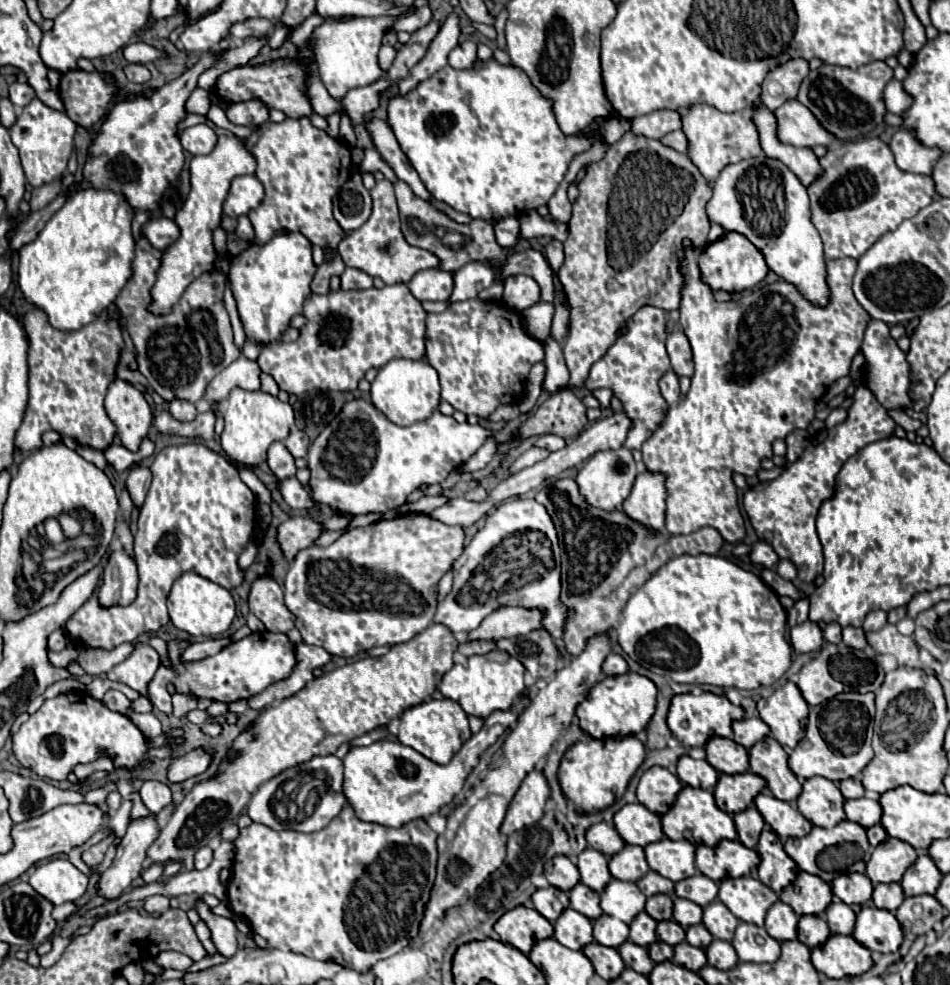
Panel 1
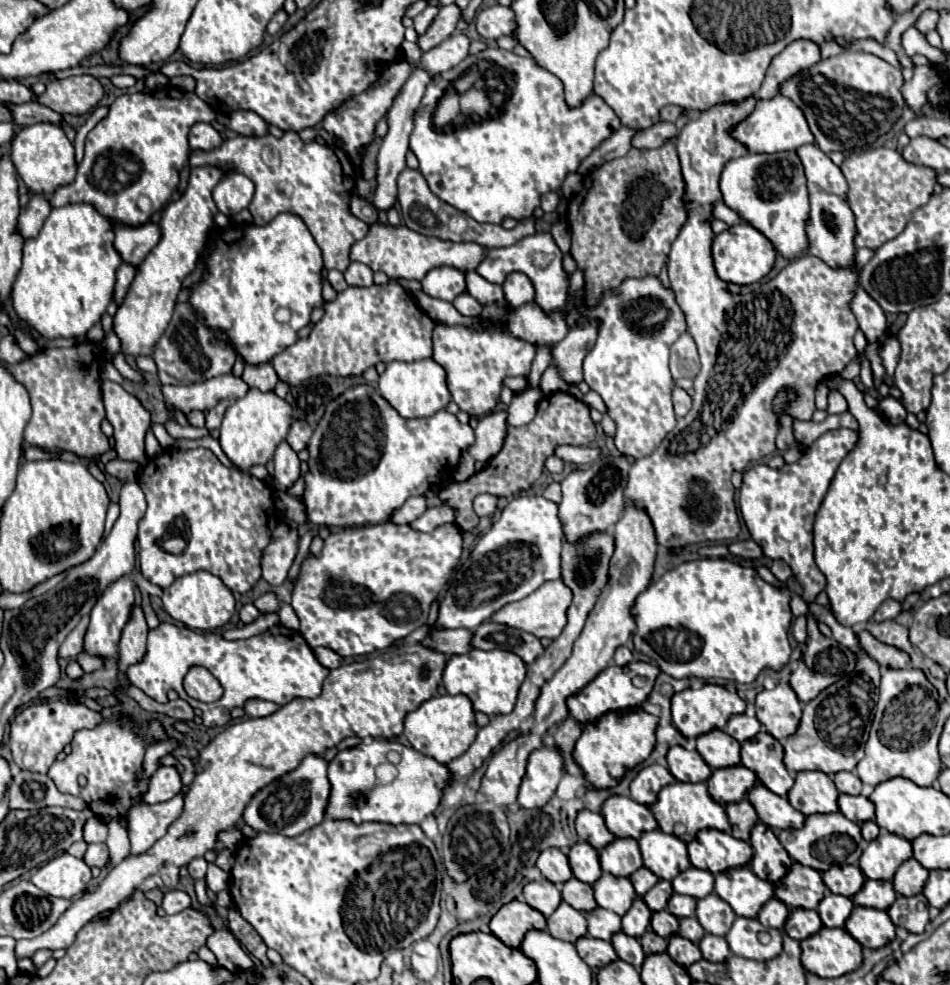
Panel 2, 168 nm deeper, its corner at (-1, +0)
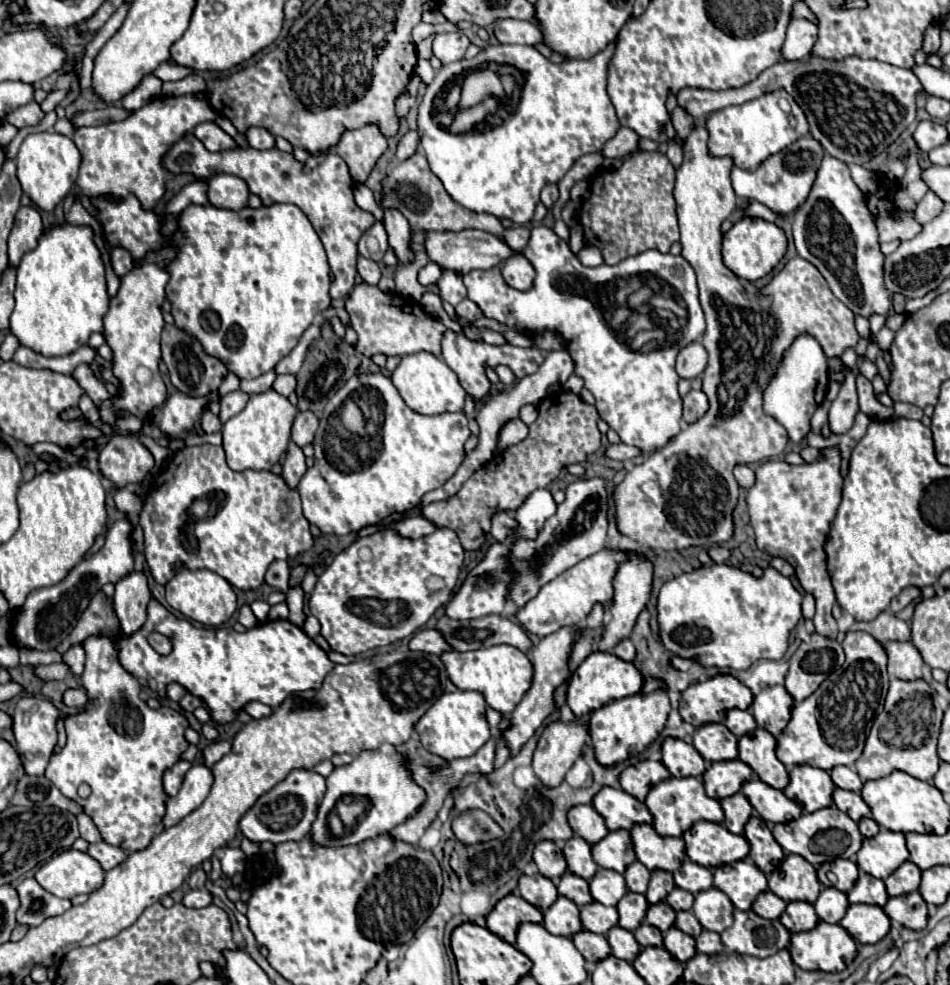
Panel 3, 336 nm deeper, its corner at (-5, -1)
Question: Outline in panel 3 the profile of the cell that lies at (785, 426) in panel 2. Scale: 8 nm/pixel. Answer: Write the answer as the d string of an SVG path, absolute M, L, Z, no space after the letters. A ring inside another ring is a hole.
M800 334L800 338L796 338L796 342L792 342L792 346L784 352L776 374L770 378L764 390L762 410L786 428L792 442L800 442L810 432L810 418L826 396L830 382L828 372L828 358L820 342L816 342L816 338L810 334Z

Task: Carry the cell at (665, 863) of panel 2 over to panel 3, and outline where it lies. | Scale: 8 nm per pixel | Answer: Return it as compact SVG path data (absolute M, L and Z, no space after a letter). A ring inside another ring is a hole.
M636 824L630 830L636 858L648 870L676 872L686 856L684 840L672 836L660 836L650 824Z

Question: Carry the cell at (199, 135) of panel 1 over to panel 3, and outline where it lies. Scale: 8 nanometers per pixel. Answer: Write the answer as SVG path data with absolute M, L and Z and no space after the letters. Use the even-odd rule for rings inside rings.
M202 122L200 126L194 128L194 136L210 150L210 152L218 152L218 150L232 150L236 148L236 142L214 122Z

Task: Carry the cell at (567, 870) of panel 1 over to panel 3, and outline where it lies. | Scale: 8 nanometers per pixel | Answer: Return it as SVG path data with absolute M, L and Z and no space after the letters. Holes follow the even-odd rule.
M544 840L544 842L538 842L534 846L534 862L538 866L538 872L550 880L558 880L564 872L566 872L566 858L562 854L562 850L550 842L550 840Z

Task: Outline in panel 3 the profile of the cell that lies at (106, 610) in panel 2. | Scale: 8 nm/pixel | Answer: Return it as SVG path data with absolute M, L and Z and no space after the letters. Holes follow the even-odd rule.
M108 636L84 640L84 650L88 652L88 660L80 684L88 694L88 704L82 712L64 718L66 746L52 754L46 778L66 798L76 800L84 808L104 842L138 852L150 844L156 828L162 824L168 800L162 774L188 748L184 738L188 720L168 706L152 710L140 698L140 682L120 666ZM108 770L112 770L112 776ZM82 782L92 788L88 798L76 794Z

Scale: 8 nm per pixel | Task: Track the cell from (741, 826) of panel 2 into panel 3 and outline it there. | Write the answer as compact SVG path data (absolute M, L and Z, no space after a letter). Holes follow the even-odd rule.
M736 792L736 794L720 800L720 806L724 810L724 826L732 834L742 834L744 824L752 816L752 804L748 802L748 798L744 798L742 792Z

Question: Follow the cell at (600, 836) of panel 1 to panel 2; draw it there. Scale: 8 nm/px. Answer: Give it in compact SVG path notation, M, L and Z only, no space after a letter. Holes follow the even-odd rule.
M580 811L576 817L576 831L580 841L590 843L596 851L604 849L604 845L610 845L616 837L610 833L610 829L604 825L604 817L600 813L592 811Z

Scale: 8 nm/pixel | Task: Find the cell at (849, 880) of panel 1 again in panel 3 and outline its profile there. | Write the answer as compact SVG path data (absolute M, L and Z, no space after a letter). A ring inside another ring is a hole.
M834 858L832 862L826 862L824 866L818 868L818 880L820 880L824 886L834 886L834 888L838 888L838 890L842 890L842 892L848 892L848 890L856 884L856 880L858 880L858 866L856 866L852 860ZM828 870L838 876L836 884L828 882L828 878L826 878L826 872L828 872Z

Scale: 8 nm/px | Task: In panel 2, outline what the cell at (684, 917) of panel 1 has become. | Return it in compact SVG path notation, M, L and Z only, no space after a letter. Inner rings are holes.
M674 895L668 901L668 907L666 909L668 909L668 913L672 913L678 919L694 917L696 915L696 899L694 897L688 897L688 895Z

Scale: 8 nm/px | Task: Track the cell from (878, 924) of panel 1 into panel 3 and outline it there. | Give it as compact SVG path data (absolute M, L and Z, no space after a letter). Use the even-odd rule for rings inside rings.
M850 904L840 926L860 944L876 944L888 934L890 918L880 906Z

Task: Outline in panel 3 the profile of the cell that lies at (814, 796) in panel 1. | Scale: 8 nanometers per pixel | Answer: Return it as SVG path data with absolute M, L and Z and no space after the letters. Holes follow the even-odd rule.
M794 766L784 794L798 802L804 812L816 812L820 808L832 806L834 788L836 786L826 770L814 766Z

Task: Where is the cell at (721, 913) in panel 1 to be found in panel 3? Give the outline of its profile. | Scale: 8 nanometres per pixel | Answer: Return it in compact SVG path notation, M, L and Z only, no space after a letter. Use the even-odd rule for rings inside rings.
M708 888L694 896L692 912L702 924L702 928L712 930L712 932L722 932L728 926L732 926L734 904L722 890Z

